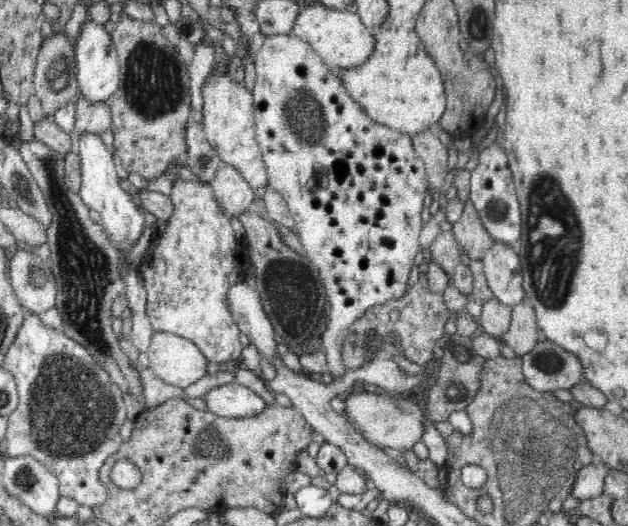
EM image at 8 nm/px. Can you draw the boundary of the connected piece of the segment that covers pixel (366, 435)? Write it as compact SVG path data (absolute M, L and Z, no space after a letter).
M375 390L365 391L363 394L355 394L344 401L346 409L343 417L347 423L363 436L363 439L375 444L378 447L391 447L401 452L409 450L417 443L422 441L425 433L426 412L415 399L397 399L394 395Z

